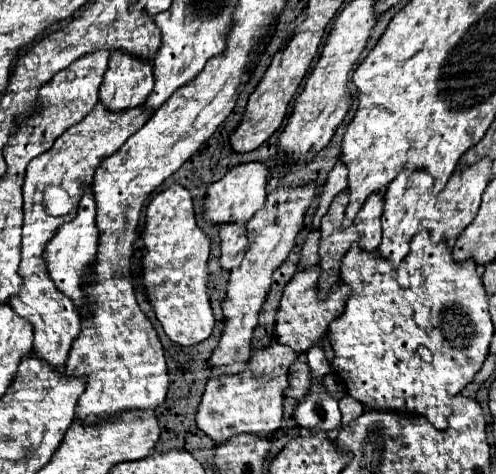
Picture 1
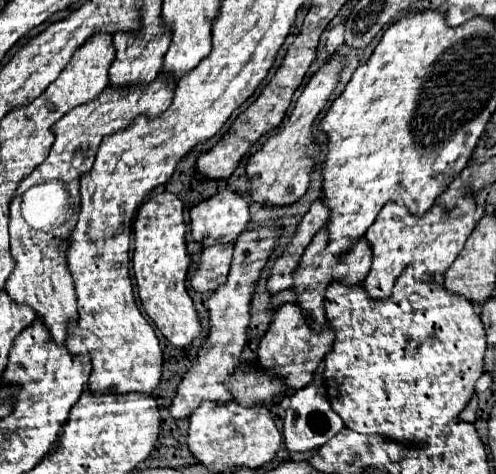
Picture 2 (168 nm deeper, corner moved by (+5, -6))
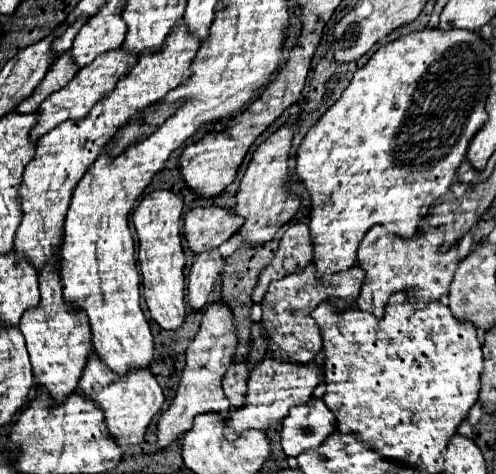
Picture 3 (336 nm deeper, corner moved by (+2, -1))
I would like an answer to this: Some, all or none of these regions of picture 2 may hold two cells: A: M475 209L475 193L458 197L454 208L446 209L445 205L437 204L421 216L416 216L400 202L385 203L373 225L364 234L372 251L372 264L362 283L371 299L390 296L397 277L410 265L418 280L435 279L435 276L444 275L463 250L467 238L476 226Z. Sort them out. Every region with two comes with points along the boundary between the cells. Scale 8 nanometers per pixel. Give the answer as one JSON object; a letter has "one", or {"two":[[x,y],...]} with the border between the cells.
{"A":"one"}

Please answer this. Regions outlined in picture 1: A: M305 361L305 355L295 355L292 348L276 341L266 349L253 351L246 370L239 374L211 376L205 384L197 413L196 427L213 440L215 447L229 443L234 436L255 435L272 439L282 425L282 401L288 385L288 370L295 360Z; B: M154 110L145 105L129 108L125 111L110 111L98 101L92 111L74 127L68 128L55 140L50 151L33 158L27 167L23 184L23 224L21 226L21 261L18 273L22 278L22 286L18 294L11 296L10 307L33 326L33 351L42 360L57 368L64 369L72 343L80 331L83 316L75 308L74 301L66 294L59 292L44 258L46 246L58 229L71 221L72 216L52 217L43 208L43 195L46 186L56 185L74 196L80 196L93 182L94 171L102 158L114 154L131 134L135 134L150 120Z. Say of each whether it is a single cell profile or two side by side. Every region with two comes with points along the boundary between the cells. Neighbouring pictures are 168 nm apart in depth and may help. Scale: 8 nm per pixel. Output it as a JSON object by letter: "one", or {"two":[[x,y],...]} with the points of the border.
{"A":"one","B":"one"}

